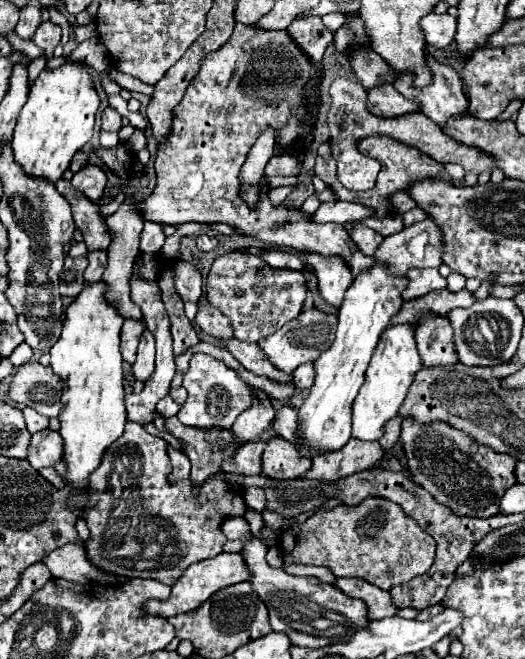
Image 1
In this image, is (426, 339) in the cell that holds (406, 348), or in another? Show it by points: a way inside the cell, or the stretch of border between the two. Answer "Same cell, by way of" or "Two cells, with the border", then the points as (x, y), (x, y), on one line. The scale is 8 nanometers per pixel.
Two cells, with the border (414, 329), (414, 339), (417, 343), (418, 355), (421, 357), (421, 362), (423, 363), (424, 367)

